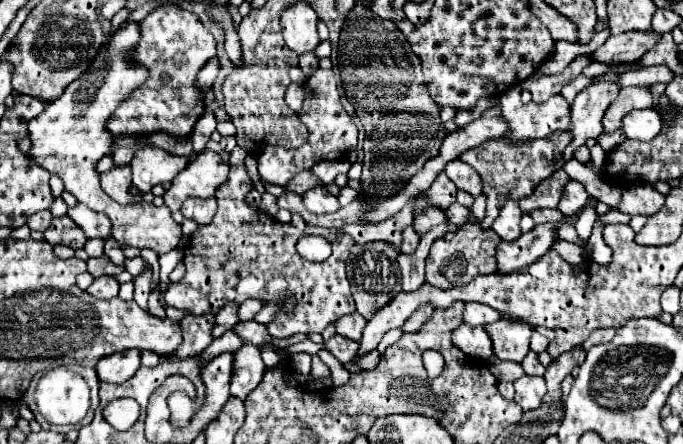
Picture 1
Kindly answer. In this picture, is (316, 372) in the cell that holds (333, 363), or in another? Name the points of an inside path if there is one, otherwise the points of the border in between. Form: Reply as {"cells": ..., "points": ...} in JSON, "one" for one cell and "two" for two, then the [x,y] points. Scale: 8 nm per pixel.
{"cells":"two","points":[[317,354],[321,361],[331,370],[331,376]]}

